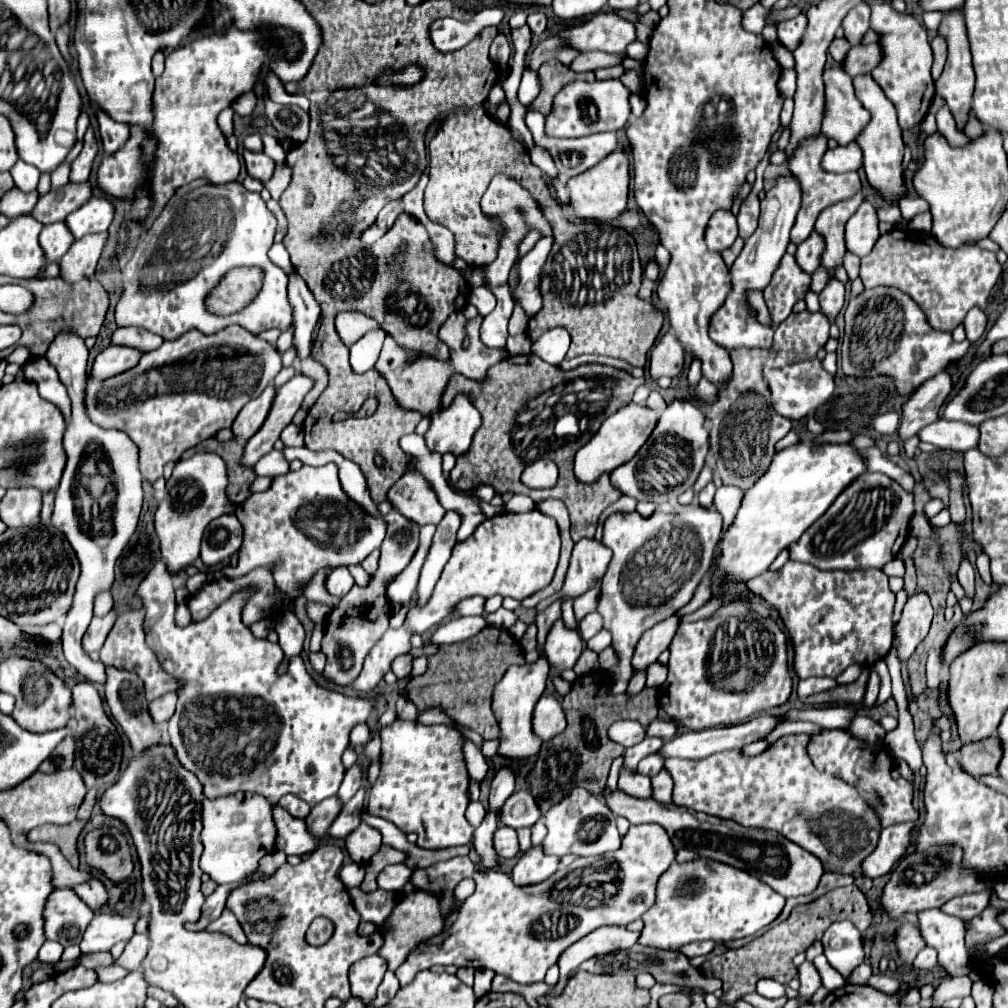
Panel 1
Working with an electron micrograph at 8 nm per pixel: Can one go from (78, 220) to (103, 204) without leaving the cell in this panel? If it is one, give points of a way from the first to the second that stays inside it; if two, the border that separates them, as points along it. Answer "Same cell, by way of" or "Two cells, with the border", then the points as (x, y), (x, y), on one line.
Same cell, by way of (78, 219), (94, 216)

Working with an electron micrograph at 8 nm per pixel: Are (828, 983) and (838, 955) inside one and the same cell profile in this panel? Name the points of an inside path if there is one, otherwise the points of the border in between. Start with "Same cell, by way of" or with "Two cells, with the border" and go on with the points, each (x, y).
Two cells, with the border (824, 954), (825, 957), (829, 960), (829, 963), (847, 981)

